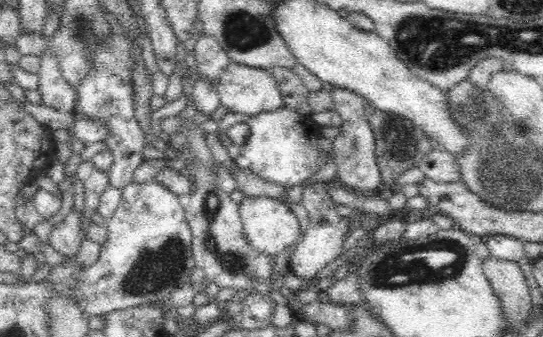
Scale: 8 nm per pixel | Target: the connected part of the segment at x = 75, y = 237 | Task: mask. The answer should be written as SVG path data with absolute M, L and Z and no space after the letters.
M72 209L59 225L54 226L48 242L56 252L70 257L79 251L82 239L82 219L80 213Z

